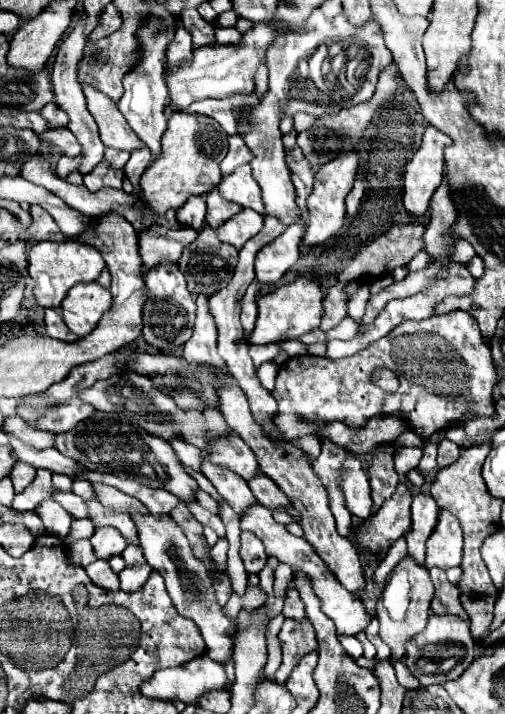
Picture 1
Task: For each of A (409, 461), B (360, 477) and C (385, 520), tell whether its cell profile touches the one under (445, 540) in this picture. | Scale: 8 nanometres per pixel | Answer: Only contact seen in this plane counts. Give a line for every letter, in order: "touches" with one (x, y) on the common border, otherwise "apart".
A: apart
B: apart
C: apart

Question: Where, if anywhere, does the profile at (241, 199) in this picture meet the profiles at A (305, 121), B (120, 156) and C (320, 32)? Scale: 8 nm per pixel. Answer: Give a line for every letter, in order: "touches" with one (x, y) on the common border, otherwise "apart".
A: apart
B: apart
C: touches (259, 187)

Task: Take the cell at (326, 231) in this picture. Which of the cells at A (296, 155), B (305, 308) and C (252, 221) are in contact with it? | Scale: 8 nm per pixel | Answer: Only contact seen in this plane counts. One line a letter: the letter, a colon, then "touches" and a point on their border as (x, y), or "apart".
A: touches (313, 178)
B: apart
C: apart

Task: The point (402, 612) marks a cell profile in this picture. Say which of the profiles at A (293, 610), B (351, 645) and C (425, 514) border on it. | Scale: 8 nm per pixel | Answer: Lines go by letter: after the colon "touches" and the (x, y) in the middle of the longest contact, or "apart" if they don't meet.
A: apart
B: apart
C: touches (415, 561)

